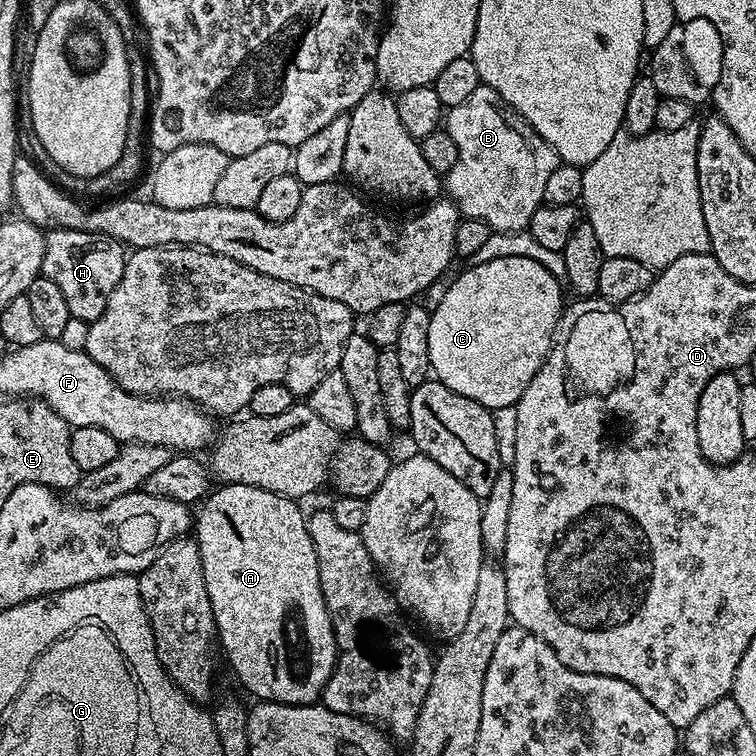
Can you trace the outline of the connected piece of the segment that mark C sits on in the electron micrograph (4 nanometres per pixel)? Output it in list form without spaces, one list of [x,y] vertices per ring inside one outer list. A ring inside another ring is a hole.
[[[507,256],[468,266],[456,281],[449,283],[442,302],[438,302],[438,310],[431,313],[430,362],[435,379],[489,410],[515,406],[552,349],[556,325],[566,307],[560,284],[558,277],[534,262],[534,258]]]

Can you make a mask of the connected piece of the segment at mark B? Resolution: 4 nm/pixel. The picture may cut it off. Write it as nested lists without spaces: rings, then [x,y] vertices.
[[[482,83],[476,87],[474,94],[468,95],[461,104],[447,109],[446,131],[450,134],[450,138],[454,138],[454,146],[458,146],[458,160],[454,162],[454,168],[443,177],[442,184],[446,189],[447,199],[451,200],[452,203],[456,205],[461,217],[481,220],[492,232],[525,231],[530,222],[530,218],[534,218],[534,210],[538,210],[540,205],[544,203],[546,182],[550,179],[550,174],[554,174],[554,170],[562,162],[560,156],[516,113],[515,110],[513,110],[513,108],[509,108],[508,105],[504,103],[503,98],[501,98],[498,93],[490,86],[486,86]]]

